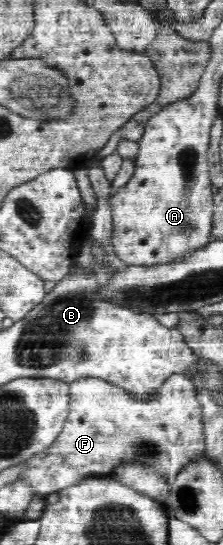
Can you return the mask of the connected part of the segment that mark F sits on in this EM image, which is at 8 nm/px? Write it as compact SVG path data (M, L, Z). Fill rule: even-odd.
M174 374L154 393L152 399L134 399L124 389L100 378L84 378L69 387L69 412L54 443L24 461L25 470L18 473L18 481L27 482L34 494L46 496L59 492L69 484L76 484L85 475L108 474L120 463L141 463L154 467L160 477L172 482L188 465L194 465L205 453L202 441L202 415L200 402L196 401L195 387L186 375Z

